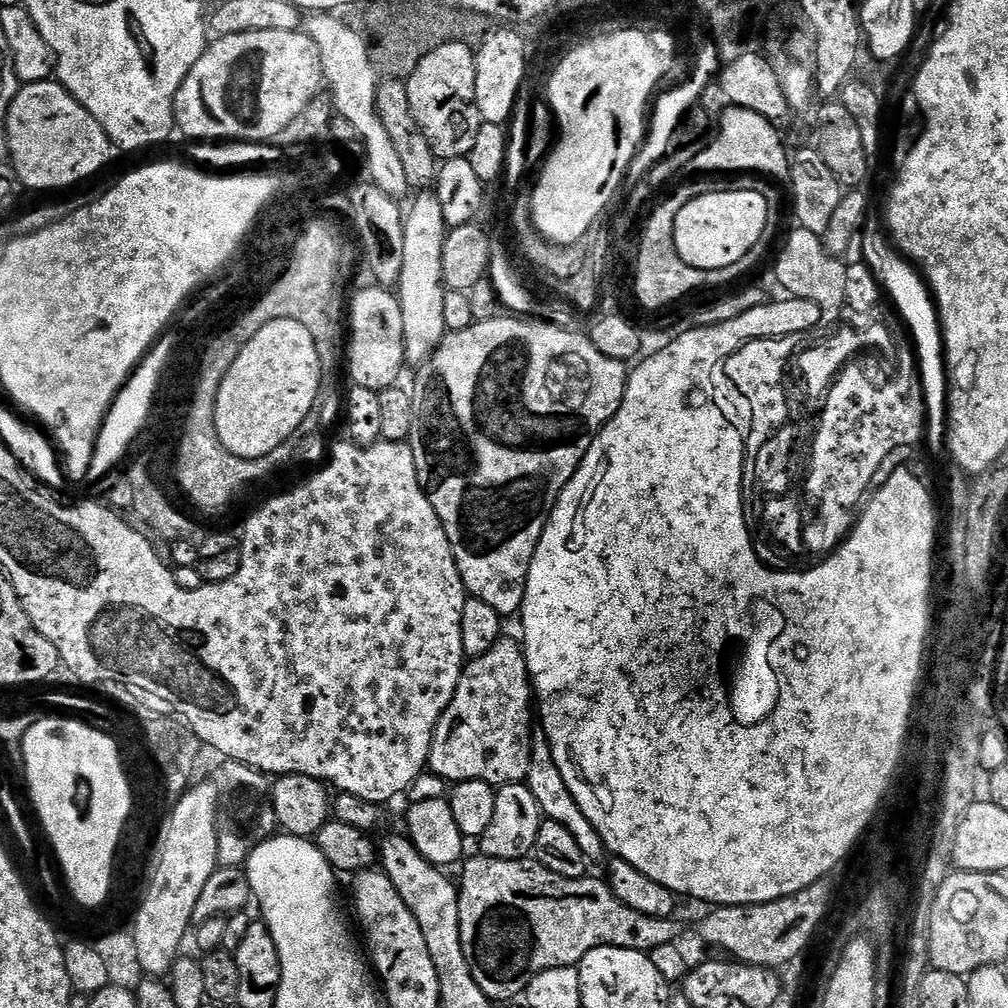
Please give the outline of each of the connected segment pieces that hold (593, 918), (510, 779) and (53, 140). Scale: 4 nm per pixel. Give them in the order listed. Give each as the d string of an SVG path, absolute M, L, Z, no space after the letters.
M483 854L475 855L463 863L462 876L458 878L459 930L463 954L470 964L474 980L495 1003L523 995L530 981L546 970L577 967L594 948L610 947L650 953L658 946L675 943L684 934L684 926L677 919L650 918L619 902L607 881L601 877L563 878L528 856L522 859L498 859Z
M501 638L486 654L471 657L465 663L460 676L458 690L450 706L442 714L434 730L434 738L428 755L427 771L440 776L446 782L481 780L493 786L523 784L530 770L532 729L534 727L534 693L528 675L528 664L524 661L524 650L508 638Z
M55 79L25 84L12 99L8 111L8 146L10 160L14 165L20 183L28 188L68 188L95 172L100 172L108 164L114 153L114 145L106 130L77 102L64 85Z

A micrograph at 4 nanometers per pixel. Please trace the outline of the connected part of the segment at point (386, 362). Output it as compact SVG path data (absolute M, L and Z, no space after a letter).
M371 287L362 289L350 300L350 347L347 349L349 352L346 372L352 375L353 385L380 393L393 387L399 381L396 379L399 378L400 371L406 368L404 331L399 295L386 288Z

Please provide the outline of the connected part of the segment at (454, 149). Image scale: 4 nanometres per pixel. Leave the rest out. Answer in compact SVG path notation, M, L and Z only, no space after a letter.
M446 43L421 58L418 66L406 79L411 113L430 144L437 161L466 158L474 148L481 126L476 106L476 55L473 47L463 43Z

